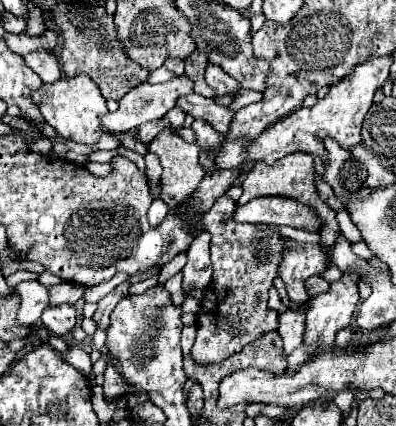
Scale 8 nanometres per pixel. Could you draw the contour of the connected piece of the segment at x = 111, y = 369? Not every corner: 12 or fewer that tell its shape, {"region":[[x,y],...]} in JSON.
{"region":[[116,363],[106,365],[106,399],[124,393],[124,379]]}

